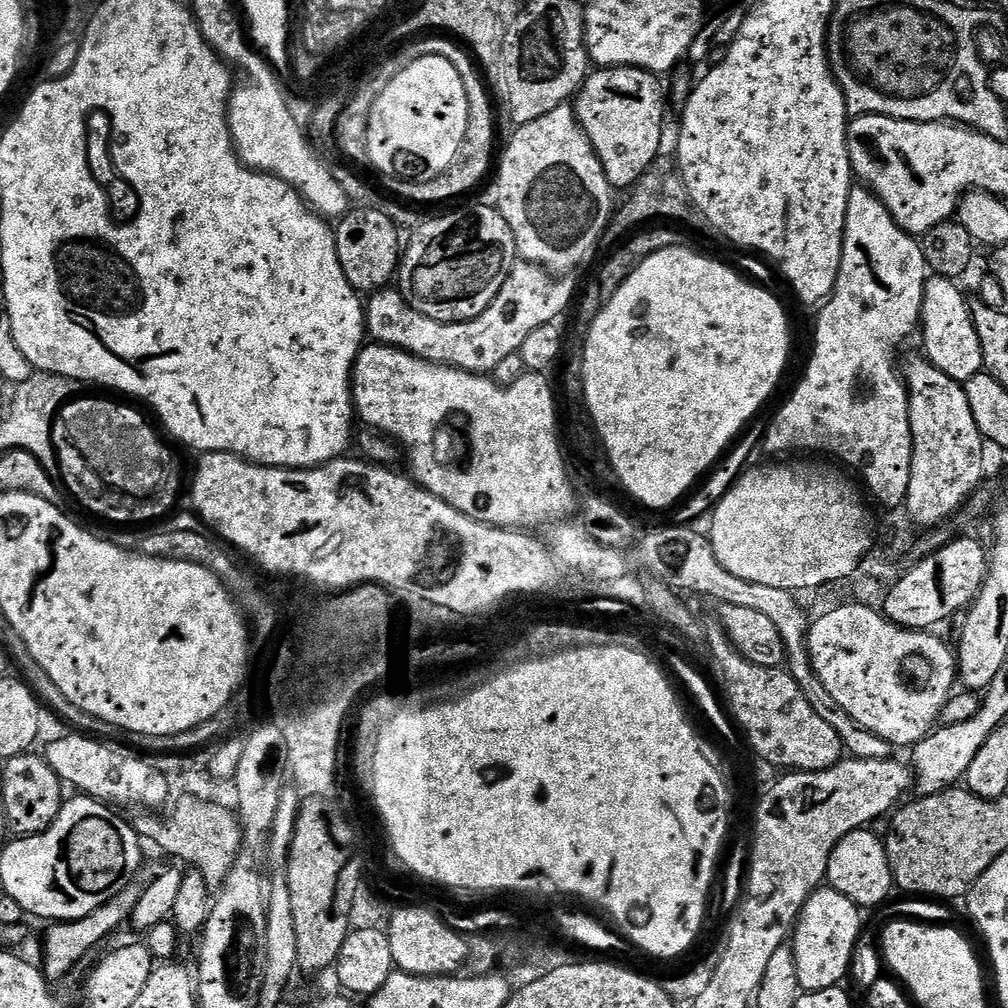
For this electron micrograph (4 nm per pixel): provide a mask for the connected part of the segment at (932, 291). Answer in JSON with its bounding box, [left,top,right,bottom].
[920,275,984,382]

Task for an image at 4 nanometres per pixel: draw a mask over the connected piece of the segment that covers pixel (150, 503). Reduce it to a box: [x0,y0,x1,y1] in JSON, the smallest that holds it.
[52,419,176,524]

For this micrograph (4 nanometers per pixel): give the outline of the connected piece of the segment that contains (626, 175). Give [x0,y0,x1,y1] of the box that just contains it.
[574,68,666,189]

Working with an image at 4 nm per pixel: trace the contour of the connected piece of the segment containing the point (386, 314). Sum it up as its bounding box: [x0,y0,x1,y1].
[366,263,572,374]

